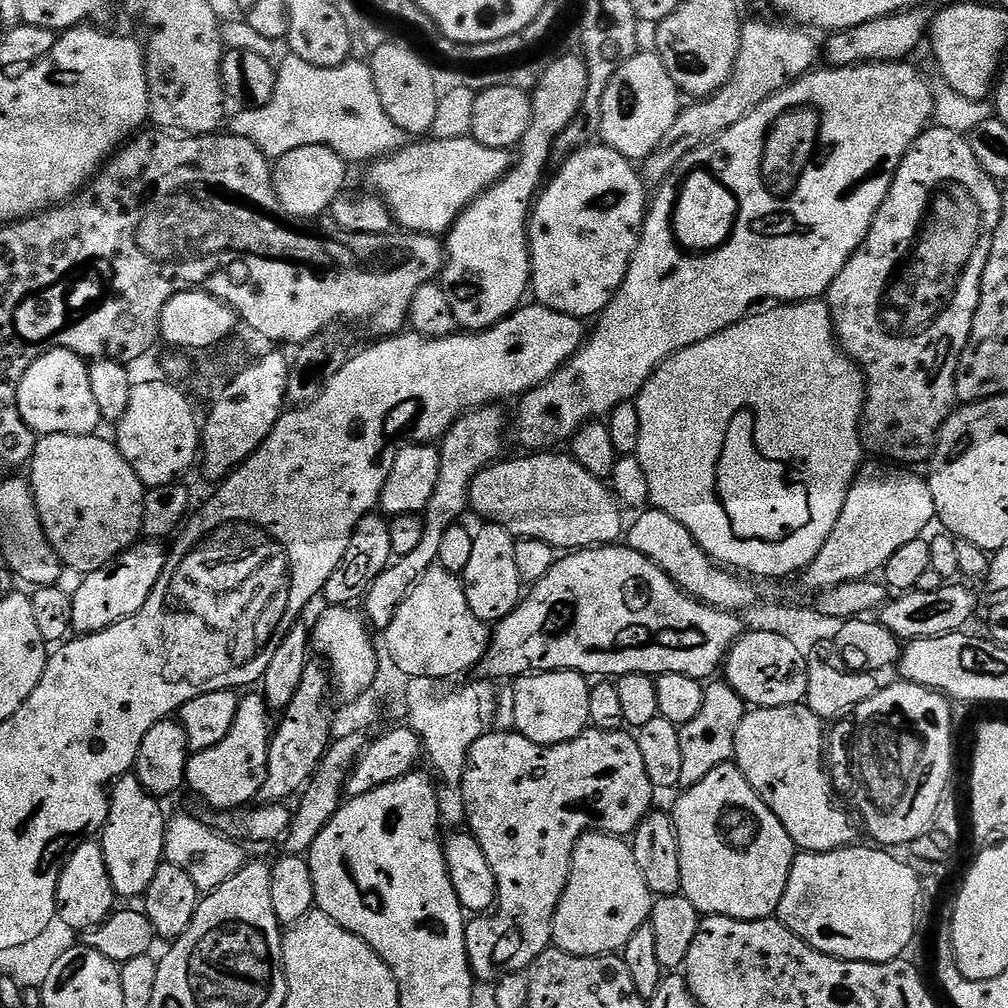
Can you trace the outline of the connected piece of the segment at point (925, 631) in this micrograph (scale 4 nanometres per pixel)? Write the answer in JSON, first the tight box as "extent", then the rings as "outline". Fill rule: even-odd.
{"extent":[878,582,976,642],"outline":[[[948,582],[944,587],[926,594],[913,590],[893,595],[888,603],[879,609],[878,622],[904,642],[959,632],[976,612],[975,594],[960,583]]]}

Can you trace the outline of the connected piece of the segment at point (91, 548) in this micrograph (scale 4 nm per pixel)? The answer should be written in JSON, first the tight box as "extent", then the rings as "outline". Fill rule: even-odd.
{"extent":[30,434,144,574],"outline":[[[54,434],[40,436],[30,461],[30,483],[38,506],[40,521],[52,549],[66,567],[87,574],[106,566],[106,562],[122,554],[141,539],[144,526],[144,484],[134,474],[130,462],[122,458],[119,448],[111,439],[103,440],[100,434],[71,436]]]}

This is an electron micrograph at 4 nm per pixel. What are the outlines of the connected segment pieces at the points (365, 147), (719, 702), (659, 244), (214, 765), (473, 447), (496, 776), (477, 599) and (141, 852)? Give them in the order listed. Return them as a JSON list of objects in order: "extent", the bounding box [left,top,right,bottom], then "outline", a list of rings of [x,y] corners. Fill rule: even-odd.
[{"extent":[231,54,410,162],"outline":[[[291,54],[279,61],[276,71],[274,94],[266,106],[251,106],[240,110],[232,120],[231,135],[246,138],[254,142],[270,160],[277,160],[290,150],[300,149],[306,145],[326,145],[334,150],[346,162],[374,162],[384,155],[397,152],[409,143],[410,137],[394,120],[385,113],[377,87],[374,85],[372,67],[350,58],[342,66],[326,68],[310,65],[302,58]]]},{"extent":[679,682,746,789],"outline":[[[726,682],[709,683],[704,690],[702,710],[690,718],[690,722],[679,725],[682,742],[682,778],[681,789],[694,786],[710,774],[710,770],[718,770],[718,766],[729,763],[736,755],[738,726],[746,711],[744,699]]]},{"extent":[514,62,932,450],"outline":[[[869,62],[851,64],[845,68],[824,66],[824,69],[821,67],[819,70],[813,70],[801,80],[794,81],[790,87],[766,98],[766,102],[750,110],[750,114],[746,114],[742,122],[734,122],[734,126],[720,133],[715,140],[705,144],[703,148],[694,149],[690,154],[686,154],[686,158],[682,158],[679,166],[657,187],[660,189],[657,190],[656,197],[651,197],[650,207],[644,218],[644,229],[640,232],[640,241],[626,270],[626,278],[595,321],[596,329],[587,333],[583,346],[550,379],[532,391],[525,392],[519,401],[520,413],[514,416],[514,428],[520,431],[520,440],[528,447],[525,449],[548,450],[556,446],[552,444],[558,443],[559,440],[571,441],[581,424],[599,421],[607,417],[619,404],[635,401],[644,389],[644,383],[669,356],[726,330],[731,324],[737,324],[757,307],[756,300],[799,302],[818,300],[827,293],[834,278],[838,278],[842,266],[846,266],[848,259],[863,246],[870,226],[890,190],[892,175],[898,170],[908,148],[924,133],[924,129],[929,127],[932,120],[932,84],[924,81],[923,74],[908,63],[912,62]]]},{"extent":[186,694,274,810],"outline":[[[256,694],[256,696],[244,696],[238,706],[238,714],[234,718],[234,726],[230,726],[230,734],[226,734],[226,738],[222,738],[222,742],[218,742],[218,746],[210,746],[210,750],[202,750],[201,752],[192,752],[188,758],[188,767],[186,769],[186,788],[187,791],[192,791],[194,795],[201,796],[206,803],[209,804],[209,809],[212,810],[231,810],[234,808],[242,808],[251,805],[257,799],[262,790],[262,786],[266,782],[266,774],[268,773],[268,741],[272,739],[274,731],[274,716],[270,711],[268,703],[264,700],[263,695]]]},{"extent":[362,403,510,630],"outline":[[[495,403],[465,412],[452,423],[448,433],[439,441],[440,481],[434,490],[434,498],[430,498],[428,507],[422,513],[422,539],[411,554],[399,557],[381,570],[362,597],[363,615],[373,629],[383,630],[390,626],[390,622],[394,622],[394,614],[398,606],[402,606],[406,594],[420,581],[422,574],[429,572],[439,561],[442,537],[446,535],[446,530],[457,527],[461,523],[460,515],[469,511],[468,488],[472,485],[472,478],[505,455],[504,431],[510,428],[510,416],[500,408],[503,407]]]},{"extent":[461,727,654,982],"outline":[[[589,727],[582,734],[578,734],[578,738],[554,746],[542,746],[538,742],[530,742],[530,738],[526,738],[515,730],[495,731],[485,731],[470,746],[468,764],[465,766],[464,777],[461,780],[462,815],[464,814],[465,818],[468,819],[469,825],[467,824],[467,827],[482,846],[482,854],[486,854],[486,862],[490,862],[490,870],[494,870],[494,878],[496,879],[495,911],[491,914],[480,914],[469,919],[464,929],[468,964],[472,967],[472,975],[477,981],[489,980],[489,982],[495,982],[504,976],[523,973],[552,944],[554,914],[568,885],[568,879],[572,873],[572,855],[581,836],[585,832],[593,831],[608,832],[611,836],[621,838],[631,837],[636,827],[644,821],[644,817],[654,808],[654,804],[652,804],[654,789],[646,774],[646,765],[642,763],[642,750],[638,750],[635,735],[629,734],[627,731],[607,732],[601,728]]]},{"extent":[462,522,522,626],"outline":[[[484,522],[481,525],[480,529],[475,529],[472,537],[470,562],[464,564],[462,583],[466,594],[466,602],[470,602],[470,610],[474,610],[474,614],[478,614],[478,618],[483,620],[485,624],[495,626],[500,621],[505,620],[519,606],[522,599],[522,591],[520,592],[522,581],[518,574],[518,565],[514,563],[514,546],[517,537],[509,534],[500,524]]]},{"extent":[99,774,166,897],"outline":[[[135,774],[119,776],[110,788],[108,817],[99,837],[104,851],[106,870],[117,897],[143,897],[148,891],[154,874],[164,860],[164,830],[166,815],[160,809],[161,801],[146,791]]]}]

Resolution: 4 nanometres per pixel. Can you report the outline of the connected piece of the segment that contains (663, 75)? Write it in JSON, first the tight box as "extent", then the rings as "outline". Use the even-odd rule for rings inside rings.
{"extent":[600,51,682,162],"outline":[[[637,51],[610,78],[606,94],[602,98],[602,122],[600,136],[608,147],[618,150],[626,159],[643,162],[666,138],[670,126],[680,117],[682,111],[682,93],[679,86],[670,78],[662,58],[655,51]]]}

